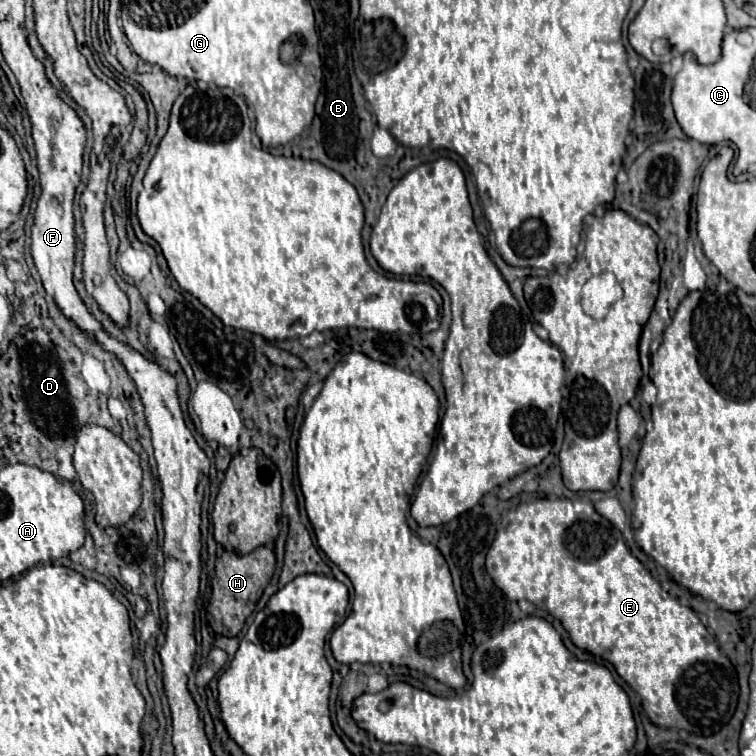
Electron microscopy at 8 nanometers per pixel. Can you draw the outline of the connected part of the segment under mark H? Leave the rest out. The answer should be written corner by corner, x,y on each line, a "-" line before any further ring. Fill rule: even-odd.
262,545
248,555
238,555
234,551
224,551
220,555
215,564
215,575
211,580
212,594
207,605
208,625
214,634
228,633
234,637
241,632
248,615
254,611
268,581
272,579
274,569
276,555
268,545

